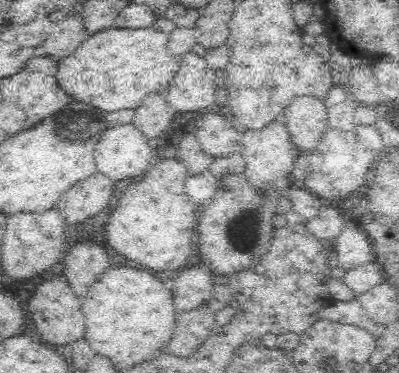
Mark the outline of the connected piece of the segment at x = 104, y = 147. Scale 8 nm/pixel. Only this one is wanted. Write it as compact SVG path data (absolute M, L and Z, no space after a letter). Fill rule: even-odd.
M133 124L114 126L104 132L96 144L98 172L110 180L124 180L142 174L148 168L152 148Z

